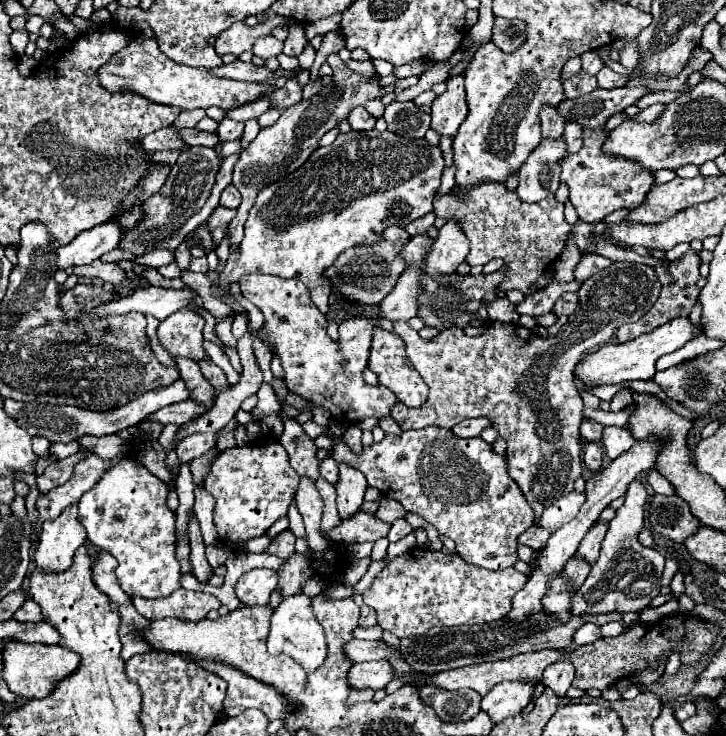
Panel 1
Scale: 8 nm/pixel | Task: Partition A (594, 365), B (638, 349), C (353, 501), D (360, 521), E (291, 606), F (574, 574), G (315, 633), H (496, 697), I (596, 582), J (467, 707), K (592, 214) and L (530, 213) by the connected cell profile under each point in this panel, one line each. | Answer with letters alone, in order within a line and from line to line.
A B
C
D
E G
F
H
I
J
K
L

